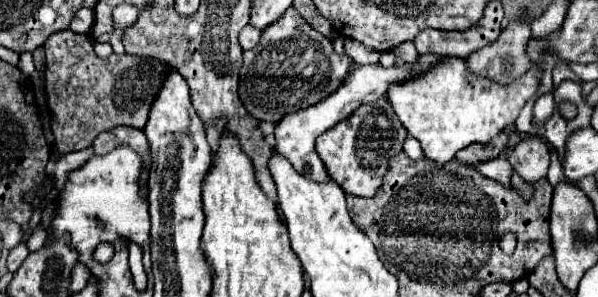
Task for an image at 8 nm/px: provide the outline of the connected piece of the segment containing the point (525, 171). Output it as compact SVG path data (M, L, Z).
M532 136L532 138L522 140L514 148L508 162L526 182L538 182L548 172L550 152L544 140L540 140L538 136Z

